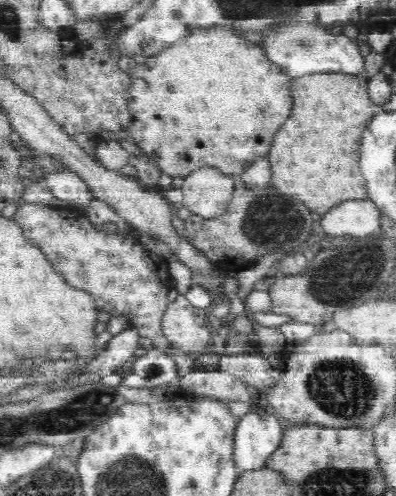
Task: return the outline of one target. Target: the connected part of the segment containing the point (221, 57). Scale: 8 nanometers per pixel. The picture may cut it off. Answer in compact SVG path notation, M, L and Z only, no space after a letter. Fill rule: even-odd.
M215 27L195 29L162 52L135 60L132 65L128 106L134 120L128 135L142 153L153 158L160 170L174 180L182 180L202 166L239 176L252 163L267 157L275 133L290 117L294 105L294 97L290 97L292 77L282 66L238 32Z

